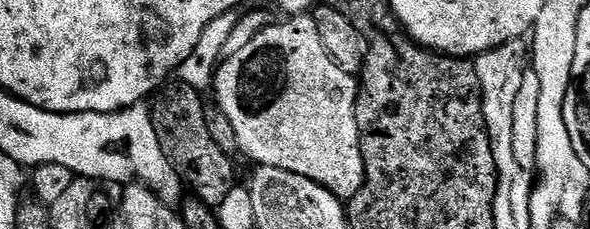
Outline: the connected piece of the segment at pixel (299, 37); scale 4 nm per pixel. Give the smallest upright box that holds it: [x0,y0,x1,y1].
[213,16,365,200]

